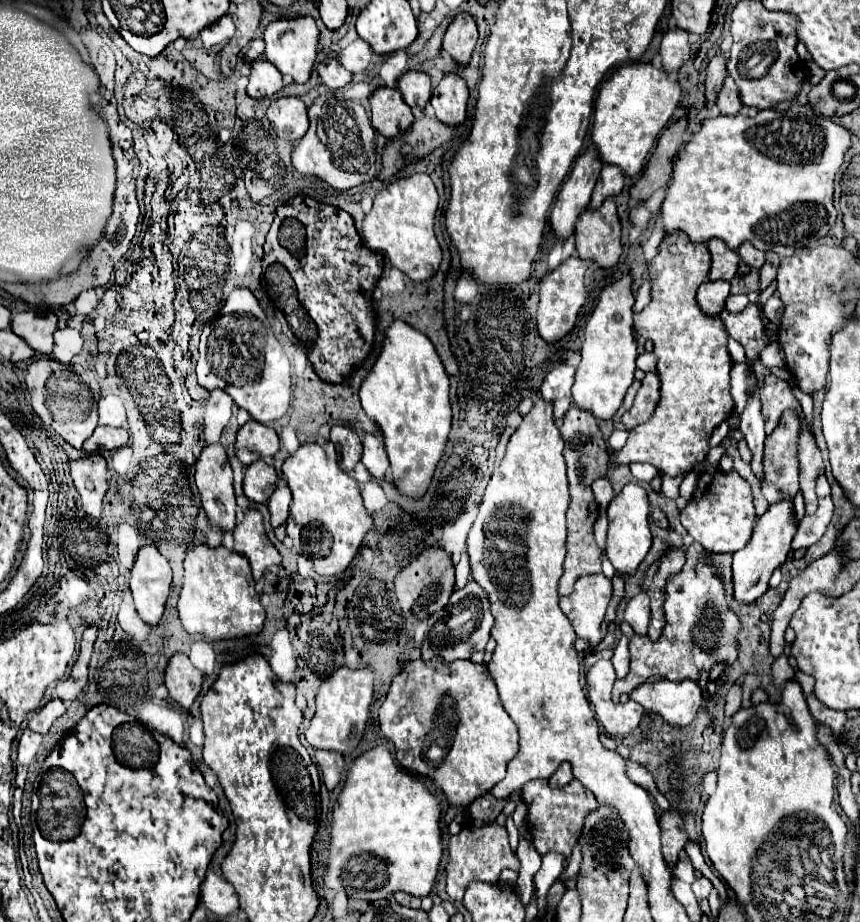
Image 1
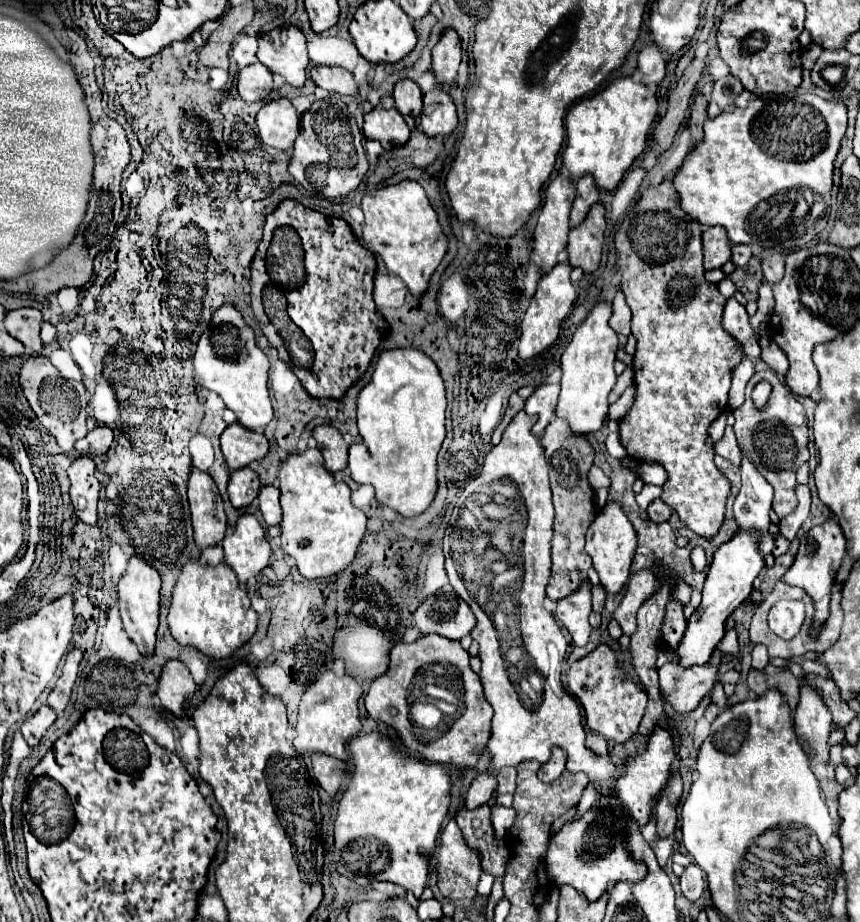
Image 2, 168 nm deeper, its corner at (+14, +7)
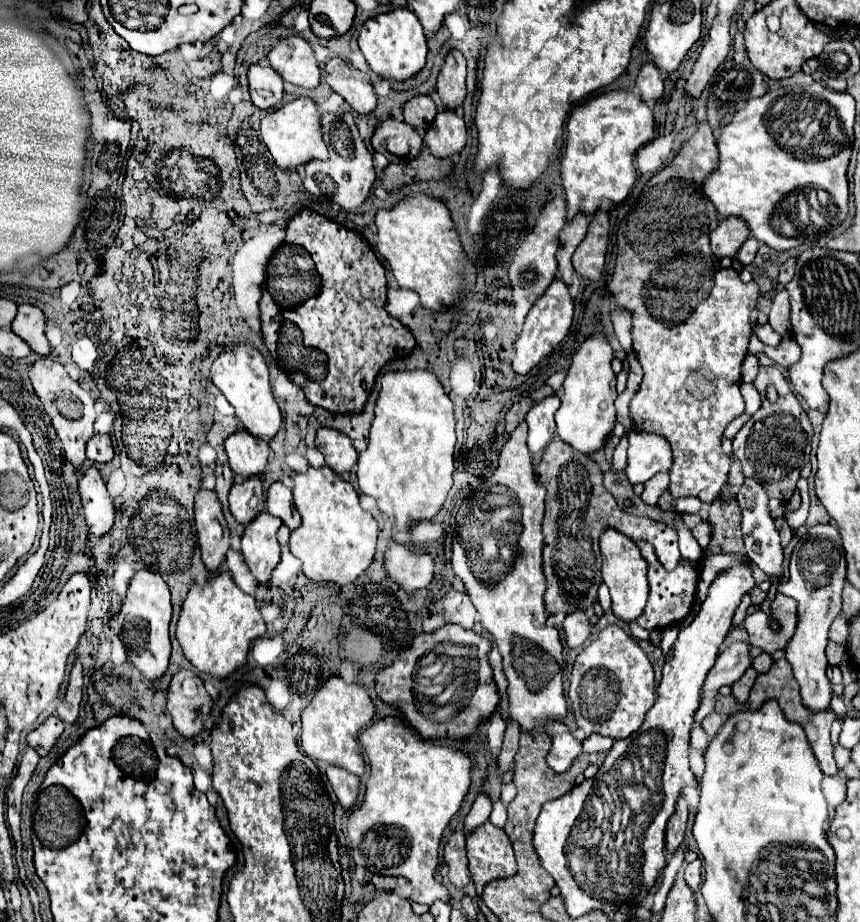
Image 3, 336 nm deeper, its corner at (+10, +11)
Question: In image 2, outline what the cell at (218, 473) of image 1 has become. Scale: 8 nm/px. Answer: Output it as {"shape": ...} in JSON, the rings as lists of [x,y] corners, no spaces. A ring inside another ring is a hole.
{"shape":[[[191,467],[187,483],[189,511],[193,521],[193,537],[199,547],[209,547],[221,543],[227,531],[227,517],[223,509],[223,499],[209,473]]]}

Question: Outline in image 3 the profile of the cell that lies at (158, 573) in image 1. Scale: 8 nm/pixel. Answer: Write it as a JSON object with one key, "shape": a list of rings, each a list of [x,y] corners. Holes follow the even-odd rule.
{"shape":[[[141,569],[135,573],[127,597],[119,613],[121,641],[129,653],[129,663],[139,669],[147,681],[157,681],[165,675],[169,667],[171,641],[169,641],[169,623],[171,623],[171,593],[161,575]]]}

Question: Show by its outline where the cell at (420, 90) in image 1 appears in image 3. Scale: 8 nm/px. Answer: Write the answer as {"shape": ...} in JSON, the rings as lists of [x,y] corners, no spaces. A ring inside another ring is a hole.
{"shape":[[[417,95],[415,99],[411,99],[403,105],[405,123],[411,125],[413,129],[429,127],[433,123],[435,115],[437,115],[437,107],[435,107],[433,99],[427,95]]]}

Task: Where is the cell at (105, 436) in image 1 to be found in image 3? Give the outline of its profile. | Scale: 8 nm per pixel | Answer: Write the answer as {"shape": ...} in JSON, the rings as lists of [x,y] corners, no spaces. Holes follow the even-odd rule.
{"shape":[[[93,435],[87,443],[87,459],[93,463],[109,463],[113,459],[113,445],[109,435]]]}

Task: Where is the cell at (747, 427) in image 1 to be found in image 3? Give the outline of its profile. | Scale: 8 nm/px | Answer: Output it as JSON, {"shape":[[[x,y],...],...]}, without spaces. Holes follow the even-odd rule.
{"shape":[[[745,479],[741,491],[739,491],[739,507],[741,507],[741,517],[743,517],[743,537],[745,537],[745,553],[753,559],[753,563],[767,575],[783,579],[783,547],[779,543],[779,533],[775,529],[775,523],[769,515],[767,509],[767,495],[765,489],[753,481],[753,479]]]}

